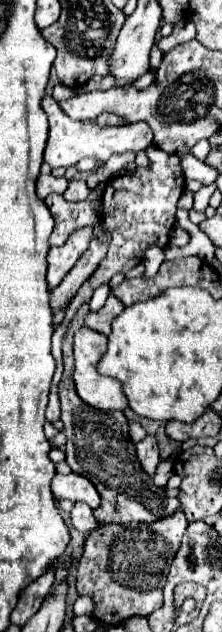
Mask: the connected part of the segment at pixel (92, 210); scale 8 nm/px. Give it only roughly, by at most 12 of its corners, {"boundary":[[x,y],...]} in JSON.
{"boundary":[[49,194],[45,204],[55,218],[51,246],[65,244],[75,230],[101,220],[101,196],[83,202]]}

